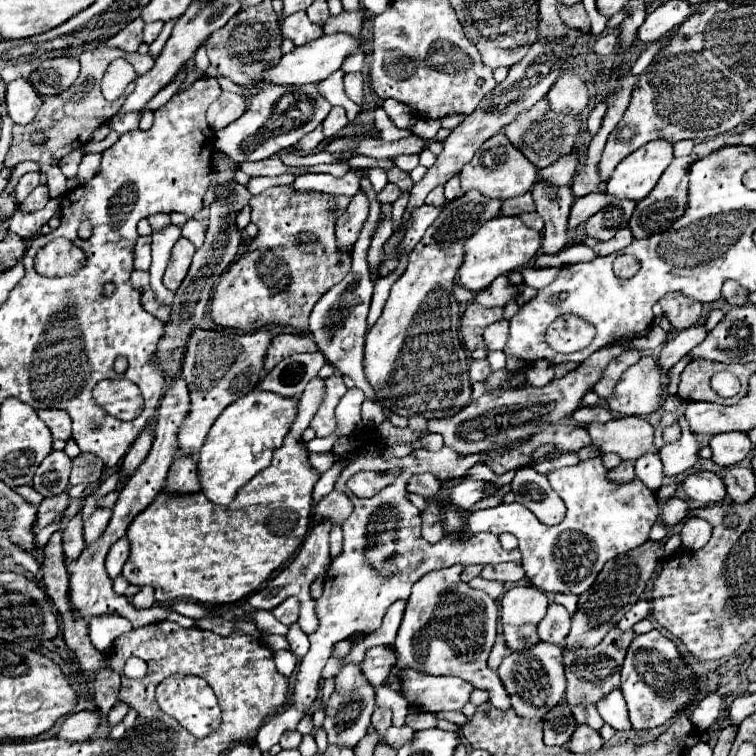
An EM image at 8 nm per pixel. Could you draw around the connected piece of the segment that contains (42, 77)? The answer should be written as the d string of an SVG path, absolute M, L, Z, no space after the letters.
M53 58L43 64L45 66L39 66L29 78L41 96L55 96L65 92L79 76L77 58Z

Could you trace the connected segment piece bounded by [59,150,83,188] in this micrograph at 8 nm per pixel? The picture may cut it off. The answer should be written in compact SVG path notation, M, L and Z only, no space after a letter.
M75 150L75 152L71 152L71 154L67 154L65 158L63 158L63 162L59 162L59 168L61 168L61 172L67 176L67 188L75 188L77 184L75 184L75 174L77 174L77 166L79 166L79 162L81 162L81 152L79 150Z

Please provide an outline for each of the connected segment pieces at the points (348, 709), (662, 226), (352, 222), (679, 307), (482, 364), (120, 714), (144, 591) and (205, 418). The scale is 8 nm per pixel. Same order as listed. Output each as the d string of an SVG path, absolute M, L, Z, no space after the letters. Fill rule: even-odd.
M345 666L343 674L337 676L335 680L337 680L335 682L335 692L331 694L327 710L325 710L323 730L327 732L329 744L355 748L359 744L359 740L367 734L369 720L371 720L371 714L375 710L375 690L371 688L371 684L367 680L363 680L363 676L361 676L361 672L359 672L357 666ZM349 676L353 676L355 682L347 682Z
M685 156L685 158L673 158L671 166L663 172L663 178L659 178L655 190L643 198L643 202L637 204L635 208L635 214L631 216L629 220L629 228L633 232L635 238L647 238L647 236L653 236L653 234L659 234L663 230L667 230L669 226L673 226L685 212L685 206L687 206L687 198L689 198L689 166L691 166L691 156Z
M359 190L353 198L347 210L337 220L337 244L343 250L351 250L353 242L357 240L357 234L367 218L369 212L369 198L363 190Z
M665 294L659 304L673 328L689 328L701 318L701 304L689 302L689 298L683 298L683 294Z
M473 360L473 362L471 362L471 368L469 368L471 382L485 380L489 374L491 374L491 368L489 368L489 362L487 362L487 360Z
M117 702L117 704L111 708L109 716L107 716L107 724L109 724L109 728L117 726L117 724L125 718L125 714L127 714L127 712L129 712L129 706L127 706L127 704L123 704L123 702Z
M141 588L133 598L131 602L137 606L137 608L147 608L147 606L153 606L155 604L155 598L153 598L153 590L151 588Z
M195 328L187 342L183 376L191 392L191 410L187 420L179 428L179 446L183 454L195 454L205 442L205 436L217 416L237 398L257 386L263 376L263 362L273 334L269 330L257 330L251 334L227 332L227 330L201 330Z

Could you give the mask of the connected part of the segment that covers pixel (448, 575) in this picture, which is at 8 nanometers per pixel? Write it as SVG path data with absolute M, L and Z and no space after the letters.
M461 565L443 568L415 582L395 640L397 668L411 666L429 674L461 676L475 688L491 692L491 704L495 708L507 710L511 708L511 698L507 698L497 672L487 666L487 656L497 634L497 602L485 592L477 592L461 582L463 570Z

